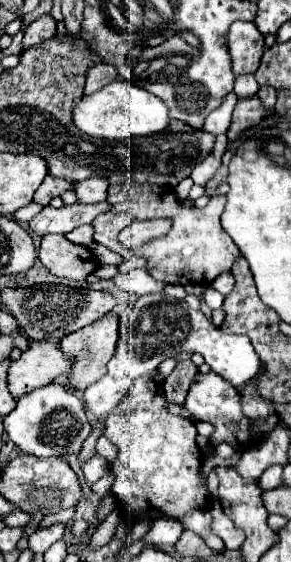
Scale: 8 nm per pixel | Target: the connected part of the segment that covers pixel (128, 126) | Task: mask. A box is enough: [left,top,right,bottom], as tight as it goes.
[72,76,170,140]

